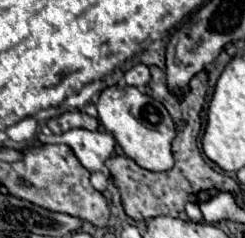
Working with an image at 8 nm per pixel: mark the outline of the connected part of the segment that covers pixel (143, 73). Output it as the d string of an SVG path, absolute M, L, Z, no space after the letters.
M138 63L132 69L128 69L124 77L126 77L126 83L132 87L144 87L150 81L150 73L144 63Z

